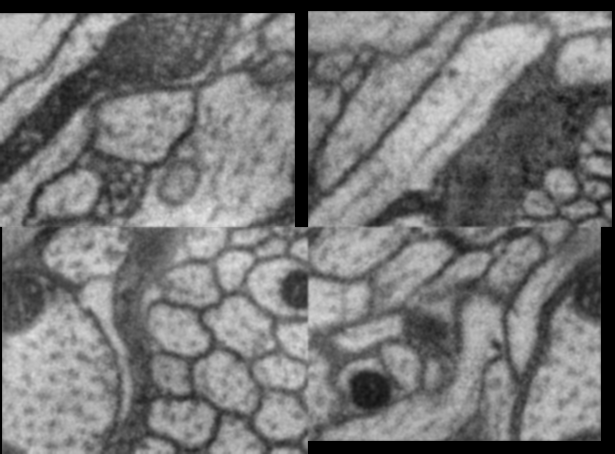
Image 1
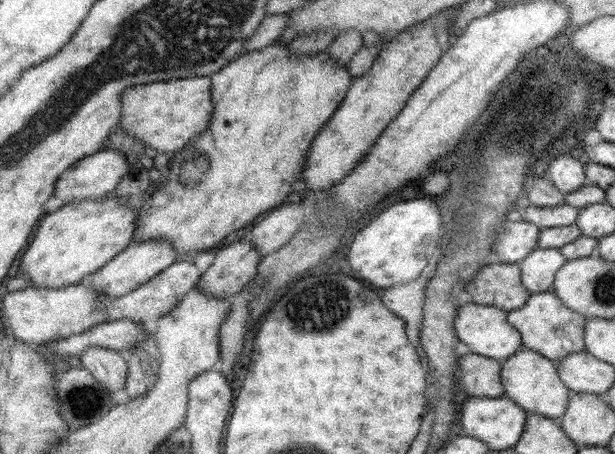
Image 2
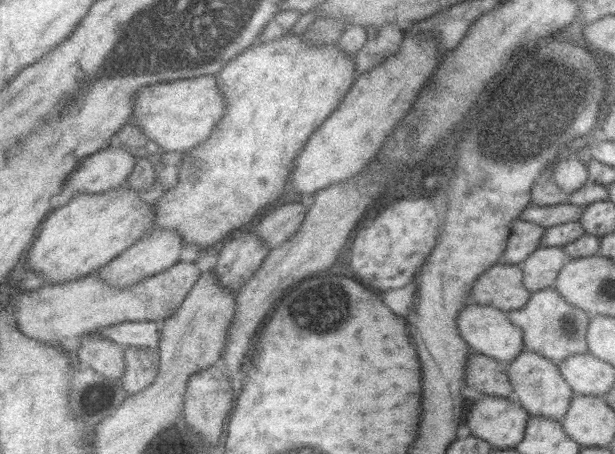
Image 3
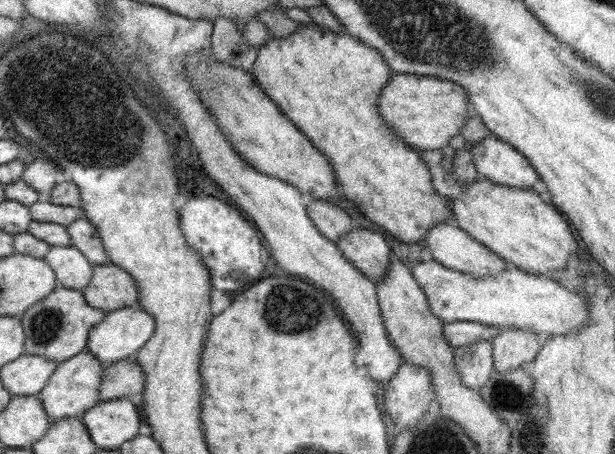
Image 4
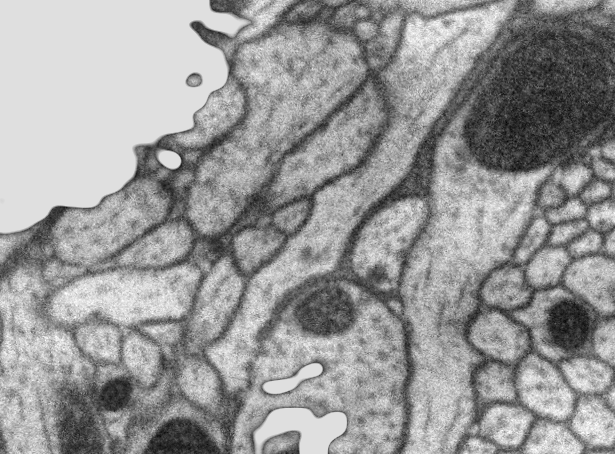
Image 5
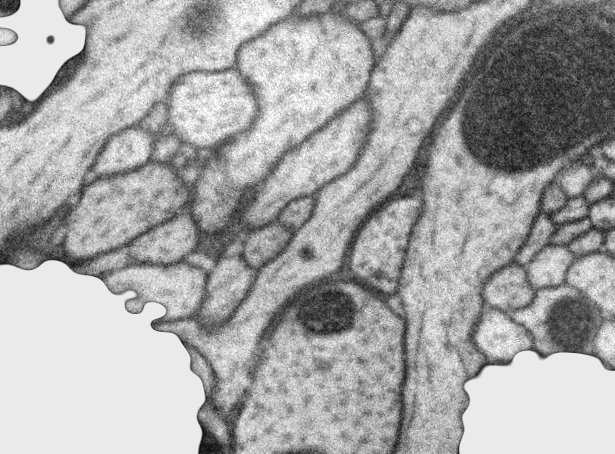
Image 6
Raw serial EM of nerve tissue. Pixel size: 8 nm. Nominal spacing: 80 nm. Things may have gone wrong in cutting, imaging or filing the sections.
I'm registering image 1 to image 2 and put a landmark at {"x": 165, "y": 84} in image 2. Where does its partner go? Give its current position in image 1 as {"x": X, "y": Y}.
{"x": 152, "y": 96}

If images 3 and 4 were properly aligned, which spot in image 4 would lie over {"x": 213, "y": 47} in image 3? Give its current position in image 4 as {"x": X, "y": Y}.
{"x": 401, "y": 47}

